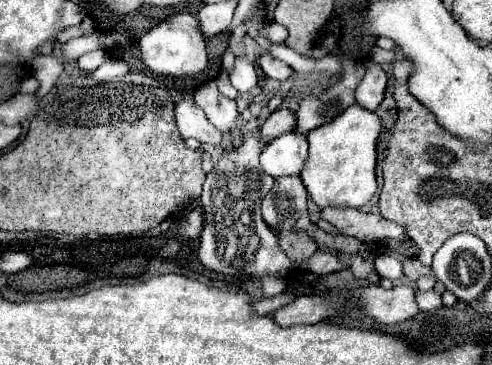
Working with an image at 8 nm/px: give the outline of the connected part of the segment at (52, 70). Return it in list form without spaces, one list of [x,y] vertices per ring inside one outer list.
[[[56,53],[52,55],[40,55],[34,59],[32,63],[32,75],[38,79],[40,89],[36,91],[36,97],[42,99],[58,81],[58,75],[64,71],[64,61],[60,57],[56,57]]]

